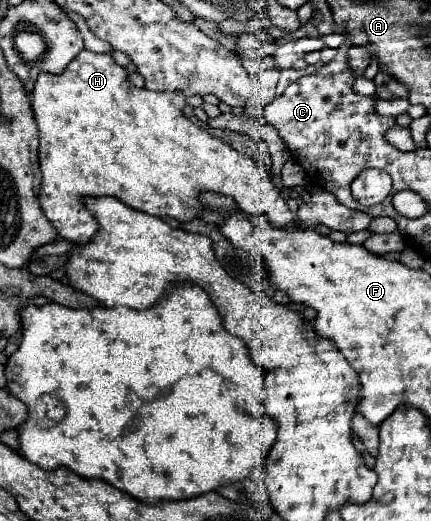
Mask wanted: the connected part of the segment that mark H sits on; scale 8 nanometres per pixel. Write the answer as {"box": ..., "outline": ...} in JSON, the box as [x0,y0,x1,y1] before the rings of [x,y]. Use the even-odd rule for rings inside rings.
{"box":[33,50,295,244],"outline":[[[83,50],[63,74],[39,74],[33,90],[33,112],[41,142],[39,162],[43,172],[39,200],[59,238],[73,244],[87,244],[97,234],[99,226],[85,208],[85,198],[89,196],[115,196],[139,212],[191,222],[205,210],[199,196],[203,192],[213,192],[231,198],[245,214],[263,216],[269,222],[295,222],[295,216],[289,212],[281,192],[273,186],[265,166],[197,128],[181,114],[183,106],[185,96],[179,92],[151,92],[147,88],[133,88],[127,80],[127,70],[115,64],[109,54]]]}

